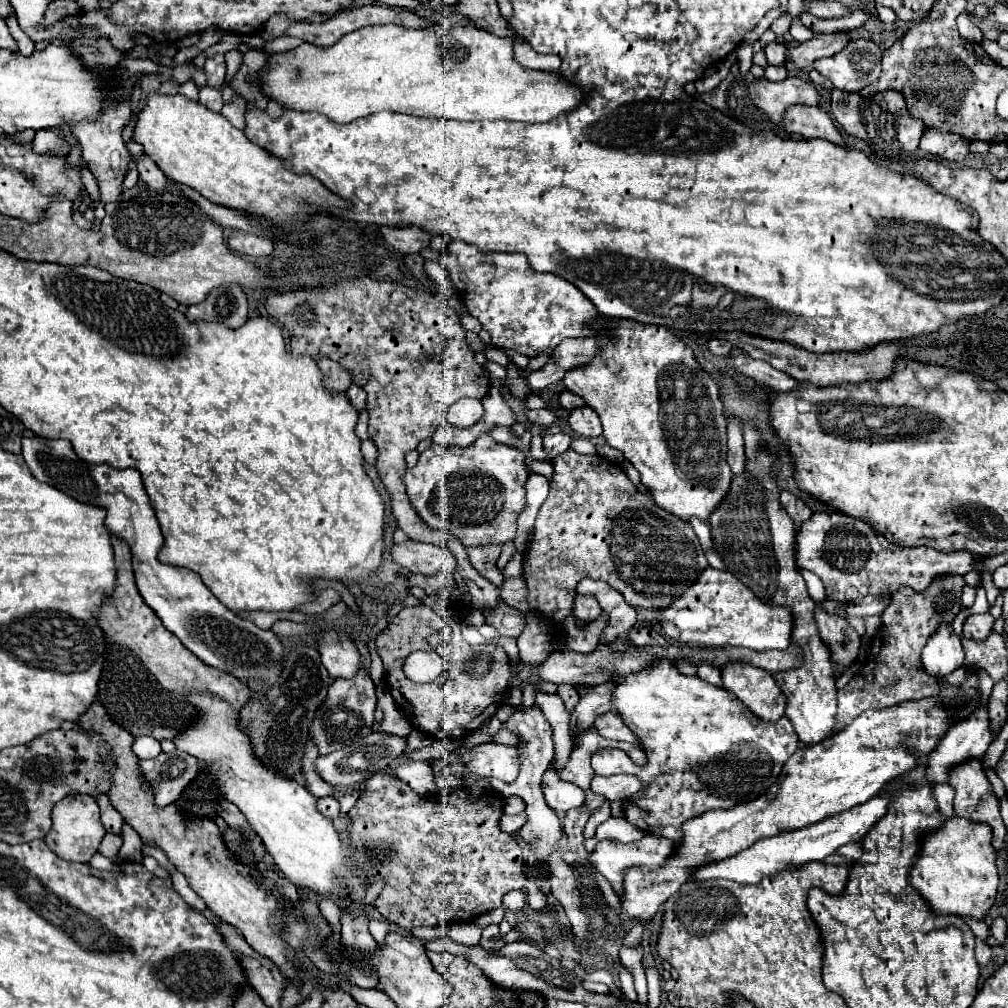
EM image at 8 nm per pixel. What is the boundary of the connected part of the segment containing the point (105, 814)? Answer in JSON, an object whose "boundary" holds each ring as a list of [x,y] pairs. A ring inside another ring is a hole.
{"boundary":[[[99,795],[97,803],[99,803],[99,809],[101,809],[101,821],[103,821],[107,833],[121,835],[123,833],[123,817],[121,817],[121,813],[111,805],[107,795]]]}

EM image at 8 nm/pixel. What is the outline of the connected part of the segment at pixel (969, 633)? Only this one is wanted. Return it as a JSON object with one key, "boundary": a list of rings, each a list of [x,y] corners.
{"boundary":[[[973,613],[967,617],[967,621],[963,625],[963,635],[965,635],[965,639],[973,639],[973,641],[981,643],[991,635],[993,623],[995,623],[995,619],[991,617],[991,613],[979,613],[979,615]]]}

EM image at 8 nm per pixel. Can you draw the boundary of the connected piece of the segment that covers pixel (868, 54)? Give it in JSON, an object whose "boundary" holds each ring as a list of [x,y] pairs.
{"boundary":[[[853,39],[845,51],[829,59],[817,59],[813,67],[827,77],[835,89],[859,93],[881,75],[881,51],[871,39]]]}

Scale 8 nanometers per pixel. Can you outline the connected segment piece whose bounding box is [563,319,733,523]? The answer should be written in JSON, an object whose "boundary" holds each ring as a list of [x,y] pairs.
{"boundary":[[[605,319],[605,327],[607,331],[601,333],[601,335],[613,335],[615,341],[611,343],[601,343],[601,349],[599,353],[595,355],[595,359],[585,365],[585,367],[577,367],[573,371],[567,371],[563,383],[569,391],[573,391],[575,395],[581,395],[585,399],[585,403],[597,411],[597,415],[601,417],[601,423],[603,423],[603,437],[605,441],[613,447],[613,449],[619,449],[623,451],[623,455],[627,457],[627,461],[631,461],[631,465],[641,473],[641,483],[649,489],[649,495],[653,497],[653,501],[667,513],[683,519],[685,523],[689,523],[691,517],[699,517],[701,521],[709,523],[709,517],[711,513],[721,505],[721,501],[725,499],[725,495],[729,493],[729,485],[731,485],[731,469],[727,465],[727,417],[723,413],[723,403],[719,399],[719,387],[715,383],[715,379],[703,371],[699,367],[699,363],[695,361],[693,357],[693,351],[689,345],[685,345],[679,337],[675,337],[669,329],[665,327],[659,327],[659,325],[643,325],[643,323],[629,323],[629,321],[619,321],[619,325],[615,329],[609,327],[607,319]]]}

